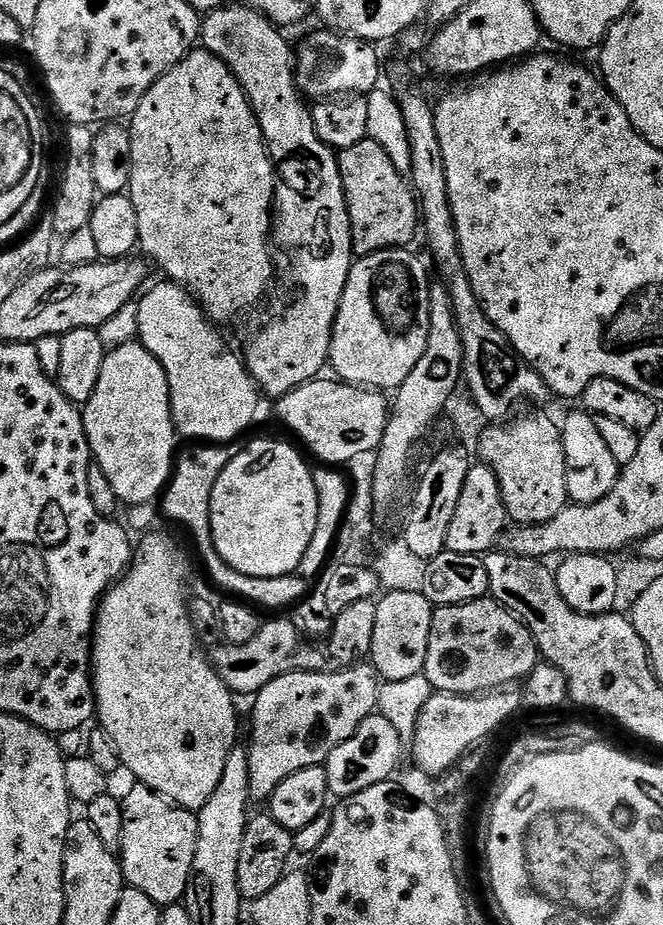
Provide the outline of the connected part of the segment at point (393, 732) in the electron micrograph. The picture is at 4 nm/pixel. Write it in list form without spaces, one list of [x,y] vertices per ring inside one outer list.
[[[381,714],[367,716],[358,730],[354,730],[354,734],[342,742],[342,746],[334,746],[330,758],[322,765],[326,770],[329,793],[336,798],[347,798],[362,794],[362,790],[370,790],[370,786],[378,786],[378,782],[393,779],[403,752],[405,755],[405,739],[400,737],[393,723]]]

